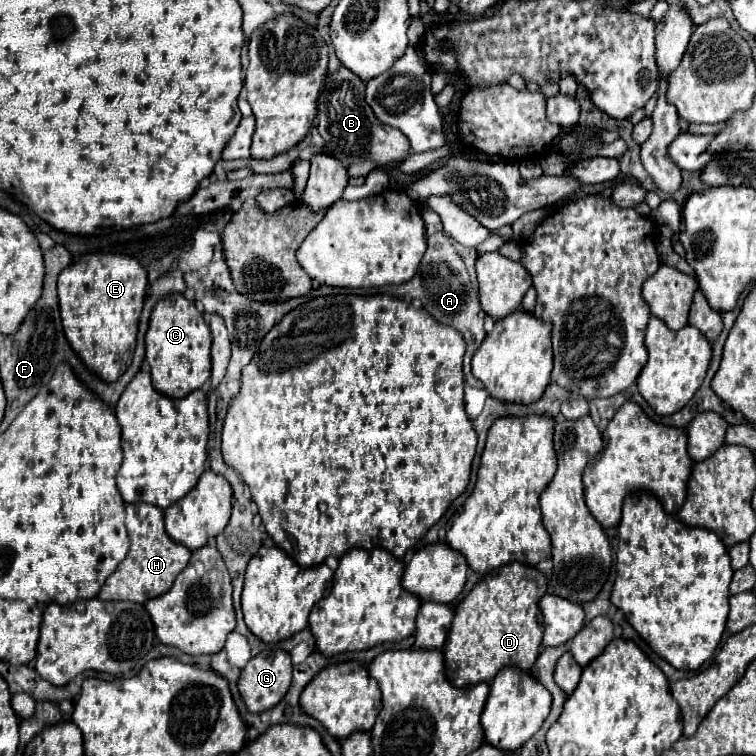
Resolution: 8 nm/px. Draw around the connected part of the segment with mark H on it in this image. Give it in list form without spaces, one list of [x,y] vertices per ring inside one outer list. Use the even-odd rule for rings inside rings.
[[[148,503],[126,505],[126,529],[130,535],[128,557],[108,577],[98,597],[102,601],[144,603],[148,599],[164,595],[172,587],[178,573],[188,565],[192,553],[184,545],[168,537],[168,533],[164,531],[164,511],[156,505],[148,505]]]

